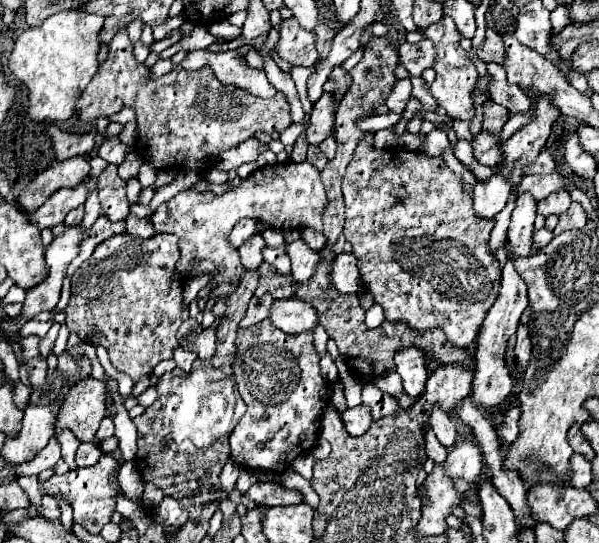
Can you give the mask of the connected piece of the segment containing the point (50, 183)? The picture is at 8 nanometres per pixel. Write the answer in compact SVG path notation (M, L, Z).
M83 155L65 159L65 161L53 161L49 169L39 173L17 197L17 205L23 211L37 211L55 191L61 187L77 187L89 177L89 163Z

